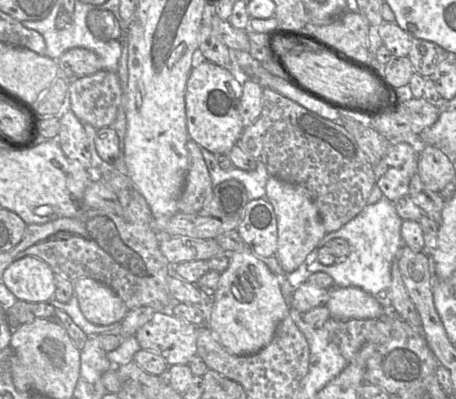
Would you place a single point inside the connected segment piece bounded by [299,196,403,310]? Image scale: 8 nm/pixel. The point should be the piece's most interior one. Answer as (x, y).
(374, 236)

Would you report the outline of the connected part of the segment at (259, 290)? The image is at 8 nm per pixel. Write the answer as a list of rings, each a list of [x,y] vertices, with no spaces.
[[[250,249],[237,252],[225,252],[230,254],[230,262],[228,268],[220,274],[218,288],[213,296],[213,306],[210,311],[209,316],[209,328],[216,336],[219,343],[225,348],[229,353],[236,356],[247,356],[258,353],[260,350],[265,348],[272,341],[274,334],[280,325],[280,323],[289,315],[289,303],[286,302],[285,297],[281,291],[280,279],[273,274],[268,266],[256,256]]]

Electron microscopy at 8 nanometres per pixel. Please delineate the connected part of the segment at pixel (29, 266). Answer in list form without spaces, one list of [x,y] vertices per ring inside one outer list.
[[[25,256],[9,265],[1,282],[18,300],[49,303],[54,299],[55,274],[46,262],[34,256]]]

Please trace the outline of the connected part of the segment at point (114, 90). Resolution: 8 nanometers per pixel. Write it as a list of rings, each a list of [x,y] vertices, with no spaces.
[[[99,70],[69,84],[70,110],[81,122],[97,130],[114,123],[119,107],[123,106],[123,95],[119,78],[107,70]]]

